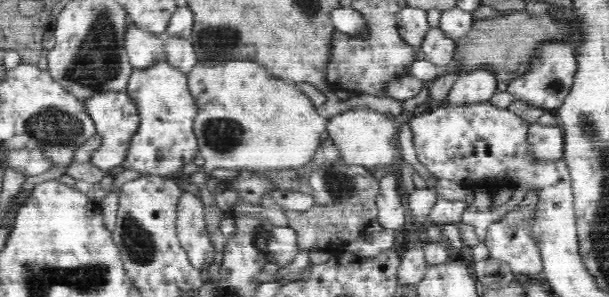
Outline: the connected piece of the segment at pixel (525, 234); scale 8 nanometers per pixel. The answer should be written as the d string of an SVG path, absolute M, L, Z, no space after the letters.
M532 190L526 193L516 210L506 212L502 220L490 224L485 235L490 256L508 263L513 273L536 274L543 270L543 257L540 256L538 241L534 239L534 224L538 221L539 193Z

